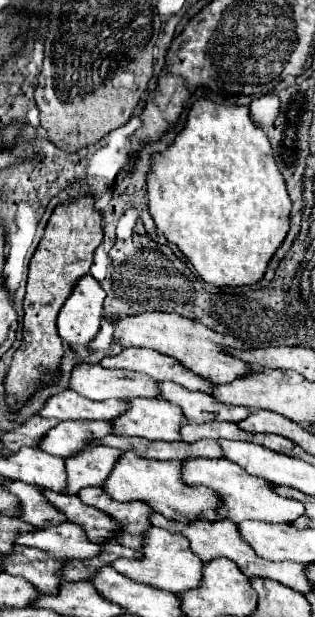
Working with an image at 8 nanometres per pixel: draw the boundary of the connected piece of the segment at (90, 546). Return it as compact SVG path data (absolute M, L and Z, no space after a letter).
M62 523L48 529L38 529L34 533L20 533L18 545L36 547L48 551L50 555L64 561L84 561L100 555L102 547L88 541L84 529L76 523Z

